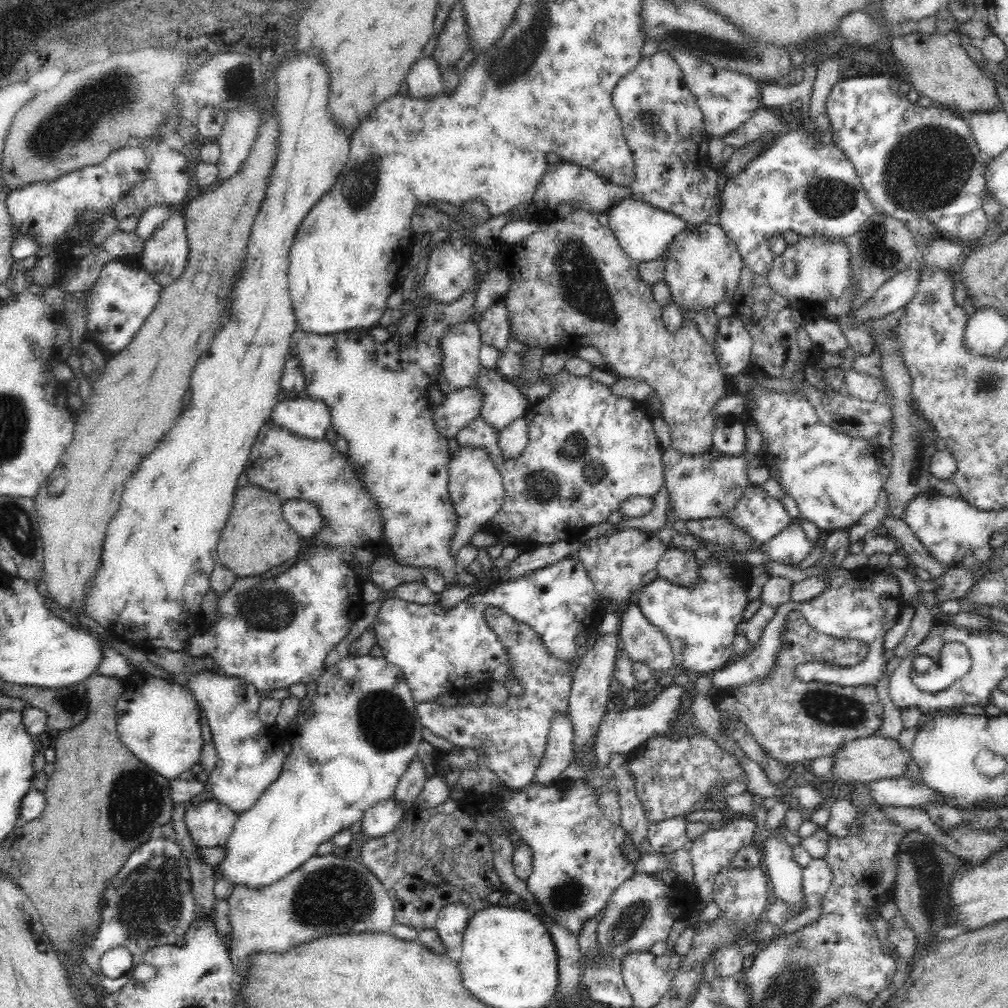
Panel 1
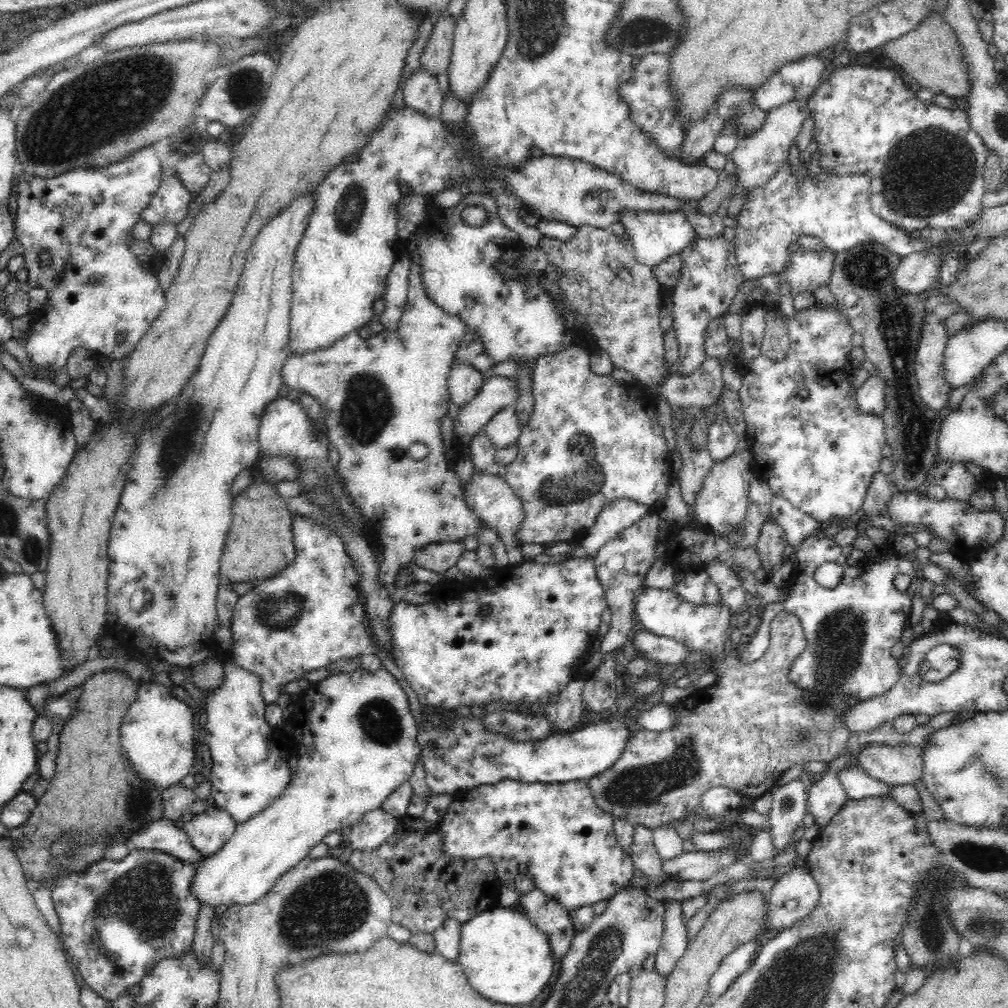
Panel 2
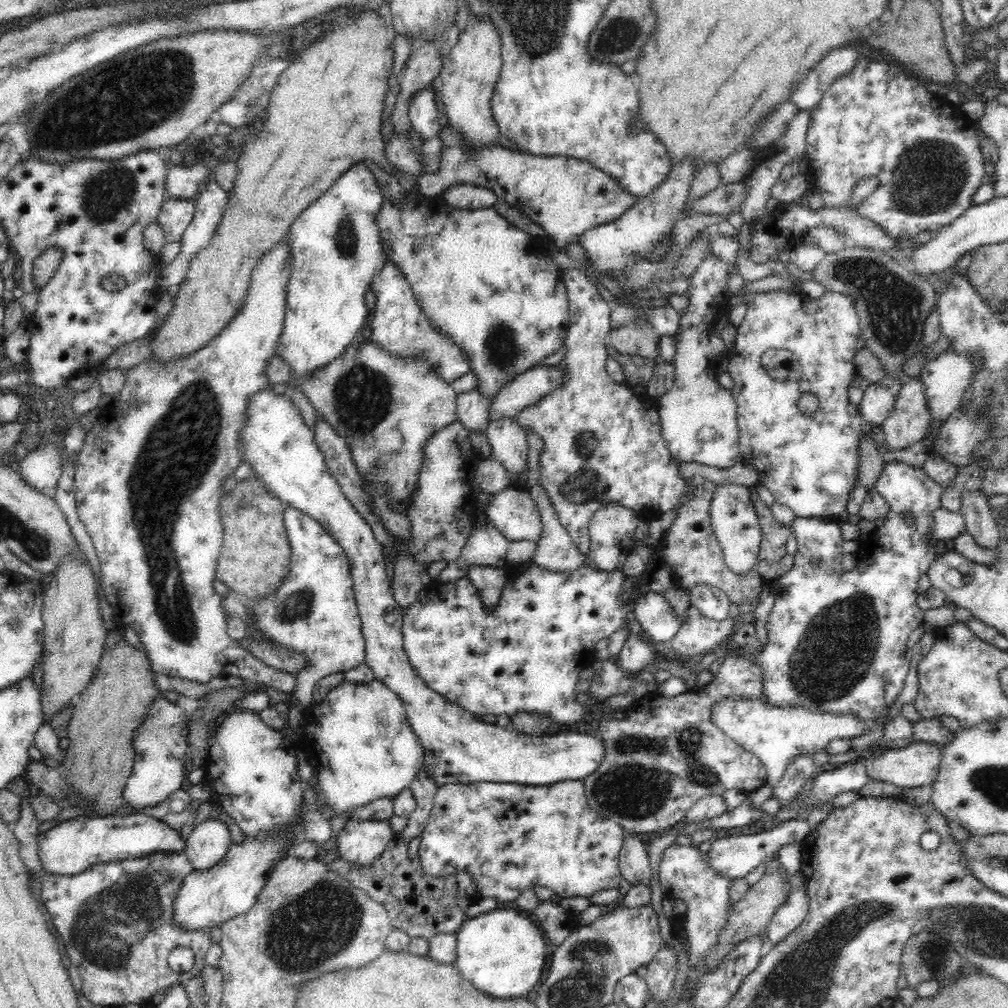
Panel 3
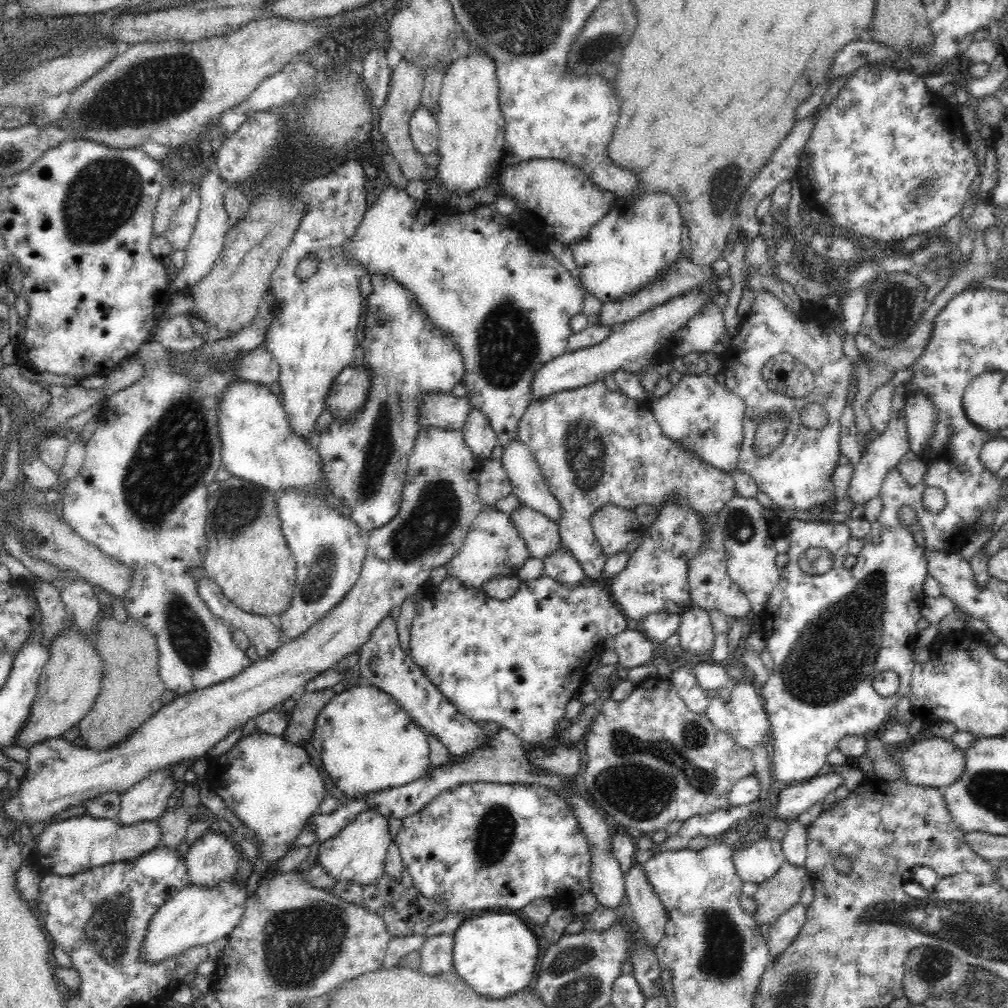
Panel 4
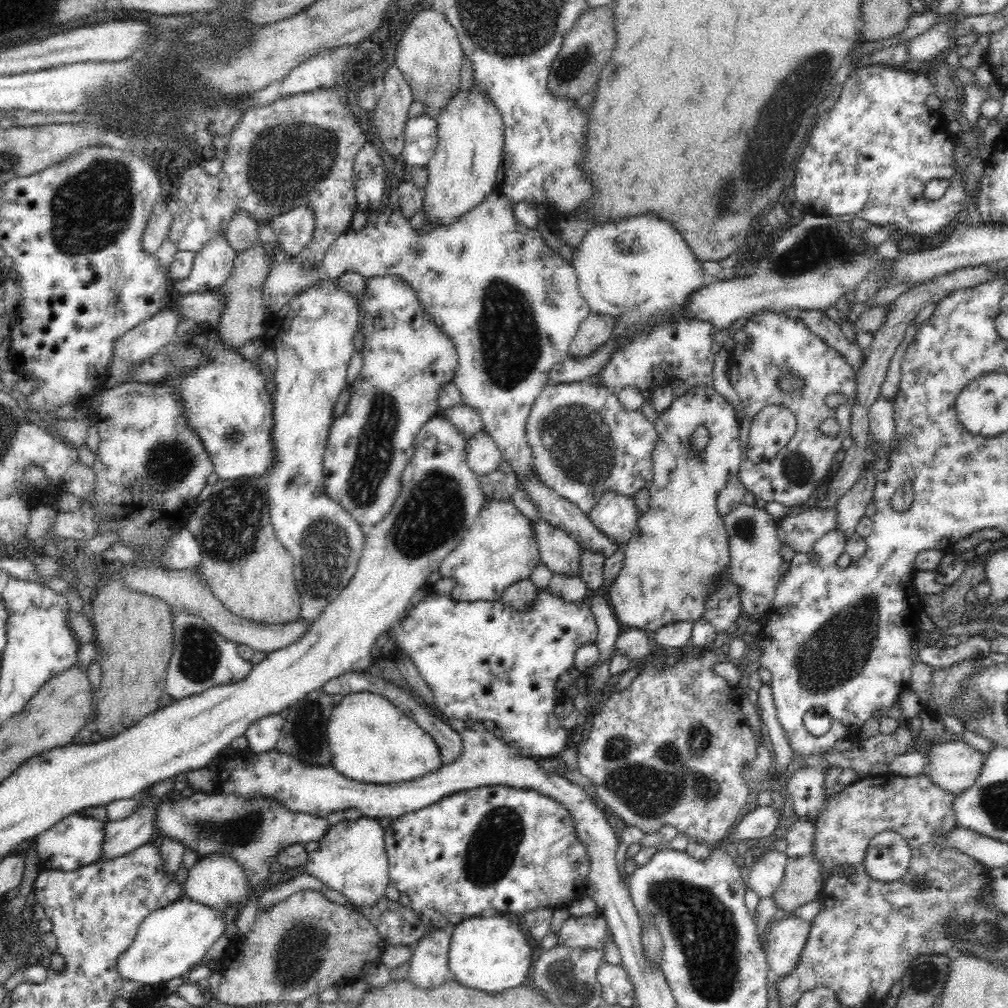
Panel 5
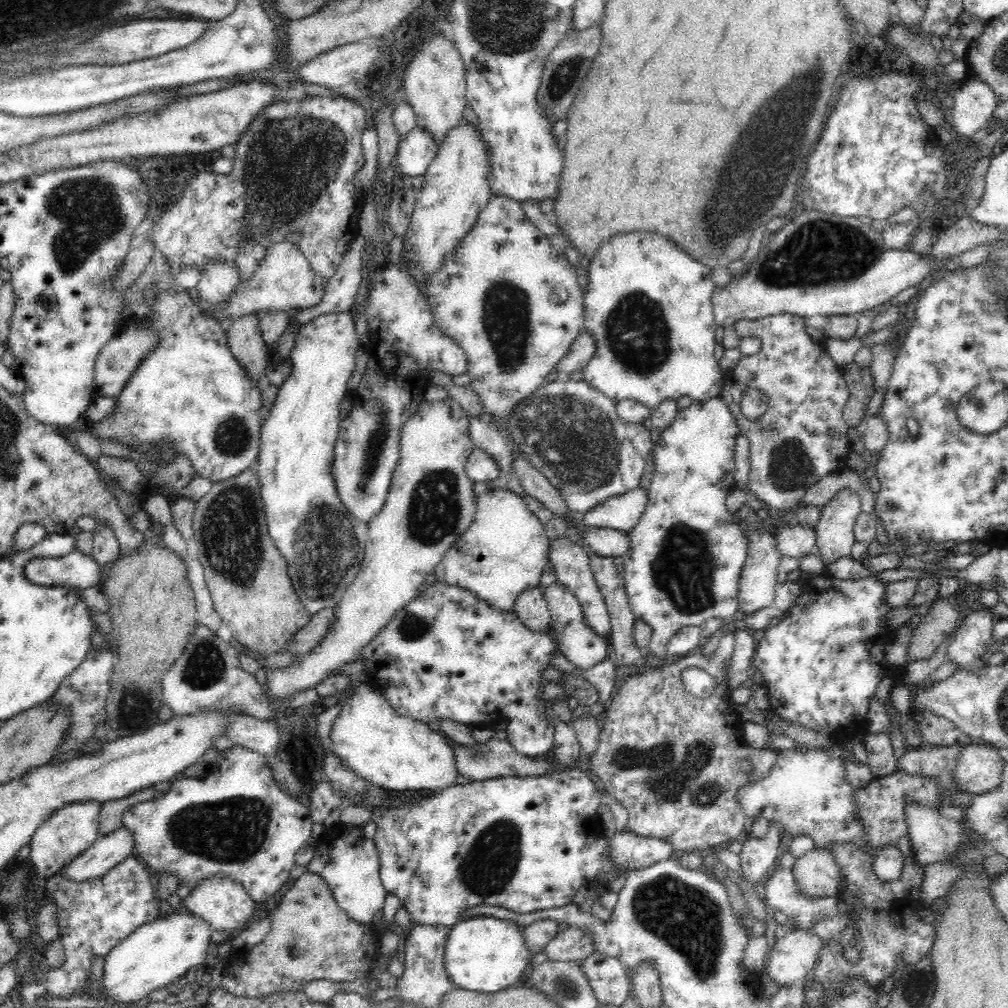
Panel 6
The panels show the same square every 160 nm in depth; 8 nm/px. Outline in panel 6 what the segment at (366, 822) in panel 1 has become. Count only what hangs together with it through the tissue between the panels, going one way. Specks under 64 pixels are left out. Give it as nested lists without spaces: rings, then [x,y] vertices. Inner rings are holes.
[[[337,824],[314,845],[315,855],[307,864],[310,873],[319,874],[331,888],[340,909],[354,922],[366,928],[382,928],[386,891],[380,880],[378,851],[372,839],[365,839],[362,827]]]

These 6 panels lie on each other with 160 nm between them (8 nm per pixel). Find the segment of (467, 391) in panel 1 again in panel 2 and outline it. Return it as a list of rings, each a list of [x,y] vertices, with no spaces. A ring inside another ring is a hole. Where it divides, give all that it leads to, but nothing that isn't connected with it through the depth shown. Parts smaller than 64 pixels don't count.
[[[494,375],[484,381],[481,391],[469,402],[469,405],[461,408],[458,418],[454,420],[454,428],[456,438],[459,444],[470,446],[474,436],[484,430],[485,426],[490,422],[496,413],[499,413],[503,408],[517,403],[519,399],[519,388],[517,388],[517,380],[515,377],[504,377]]]

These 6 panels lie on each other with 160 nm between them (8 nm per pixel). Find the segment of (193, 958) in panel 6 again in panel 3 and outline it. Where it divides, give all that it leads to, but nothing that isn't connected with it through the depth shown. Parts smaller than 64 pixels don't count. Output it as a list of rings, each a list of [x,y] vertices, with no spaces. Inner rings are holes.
[[[264,837],[246,838],[242,844],[231,845],[228,854],[216,867],[203,871],[193,871],[187,877],[184,877],[173,898],[172,926],[179,932],[204,931],[213,926],[220,927],[224,923],[244,915],[256,902],[256,898],[260,894],[262,886],[264,886],[264,880],[268,878],[269,873],[278,863],[278,852],[280,852],[278,841],[264,841]]]

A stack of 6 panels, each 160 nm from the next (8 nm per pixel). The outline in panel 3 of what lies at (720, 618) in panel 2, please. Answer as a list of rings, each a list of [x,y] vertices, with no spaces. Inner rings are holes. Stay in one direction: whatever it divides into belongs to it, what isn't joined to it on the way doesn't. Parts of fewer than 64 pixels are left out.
[[[656,593],[638,597],[633,614],[654,642],[672,641],[681,626],[668,600]]]

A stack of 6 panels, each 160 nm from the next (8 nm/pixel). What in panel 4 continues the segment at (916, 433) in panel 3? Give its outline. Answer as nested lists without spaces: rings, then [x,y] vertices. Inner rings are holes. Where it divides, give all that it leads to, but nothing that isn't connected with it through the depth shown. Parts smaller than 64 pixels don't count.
[[[894,414],[887,430],[879,435],[879,438],[876,438],[874,443],[870,444],[870,448],[862,454],[858,464],[854,467],[851,480],[846,490],[846,499],[852,502],[854,507],[864,507],[869,500],[879,496],[886,475],[896,466],[896,462],[902,459],[902,456],[904,456],[908,450],[904,414],[899,417],[896,417]]]

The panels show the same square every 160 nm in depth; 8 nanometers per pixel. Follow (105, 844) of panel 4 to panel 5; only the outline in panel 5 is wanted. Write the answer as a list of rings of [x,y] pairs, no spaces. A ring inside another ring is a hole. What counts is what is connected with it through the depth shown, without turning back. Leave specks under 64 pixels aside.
[[[74,812],[65,816],[32,840],[34,851],[36,851],[40,862],[42,861],[40,868],[42,870],[72,872],[100,861],[104,827],[104,823],[94,817],[84,815],[82,812]]]

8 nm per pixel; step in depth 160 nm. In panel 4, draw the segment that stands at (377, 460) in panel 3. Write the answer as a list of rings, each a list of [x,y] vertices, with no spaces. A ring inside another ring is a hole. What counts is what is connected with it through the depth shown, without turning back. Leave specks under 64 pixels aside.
[[[364,365],[343,368],[325,400],[325,410],[330,410],[335,420],[352,416],[352,412],[356,412],[366,400],[370,376],[372,373]],[[430,393],[424,395],[419,408],[419,423],[422,428],[436,427],[444,430],[462,431],[472,405],[466,398],[456,397],[452,393]]]

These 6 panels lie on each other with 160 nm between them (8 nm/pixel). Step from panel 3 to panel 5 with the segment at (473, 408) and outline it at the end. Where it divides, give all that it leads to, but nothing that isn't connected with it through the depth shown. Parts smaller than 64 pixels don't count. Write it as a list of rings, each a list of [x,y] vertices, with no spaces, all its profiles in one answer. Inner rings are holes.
[[[484,430],[479,433],[467,441],[466,462],[470,470],[481,477],[498,471],[498,466],[500,466],[500,461],[503,458],[498,445],[494,443],[487,432]]]

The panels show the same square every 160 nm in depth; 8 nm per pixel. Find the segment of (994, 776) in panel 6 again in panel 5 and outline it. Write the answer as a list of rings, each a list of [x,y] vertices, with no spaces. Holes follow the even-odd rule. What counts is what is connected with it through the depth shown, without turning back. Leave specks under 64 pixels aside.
[[[944,741],[930,746],[926,775],[940,788],[959,795],[976,784],[985,753],[964,741]]]

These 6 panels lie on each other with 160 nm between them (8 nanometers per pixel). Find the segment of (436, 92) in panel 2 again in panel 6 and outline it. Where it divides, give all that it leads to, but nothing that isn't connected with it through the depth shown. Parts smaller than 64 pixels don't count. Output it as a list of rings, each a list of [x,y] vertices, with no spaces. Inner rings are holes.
[[[420,127],[401,137],[397,148],[397,165],[400,172],[409,177],[425,177],[430,164],[436,159],[438,144]]]

